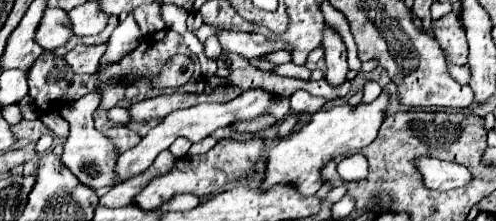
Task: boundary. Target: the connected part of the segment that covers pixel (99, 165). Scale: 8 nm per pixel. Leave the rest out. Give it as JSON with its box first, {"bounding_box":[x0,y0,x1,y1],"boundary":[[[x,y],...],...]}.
{"bounding_box":[60,91,118,189],"boundary":[[[92,91],[88,95],[80,97],[78,101],[70,103],[68,107],[60,109],[60,115],[70,123],[70,135],[68,135],[68,141],[64,145],[62,161],[78,177],[78,181],[90,189],[112,187],[116,183],[114,167],[118,161],[118,151],[114,149],[114,145],[108,137],[104,137],[100,131],[96,131],[94,121],[92,121],[92,113],[98,109],[100,99],[102,99],[100,91]]]}

